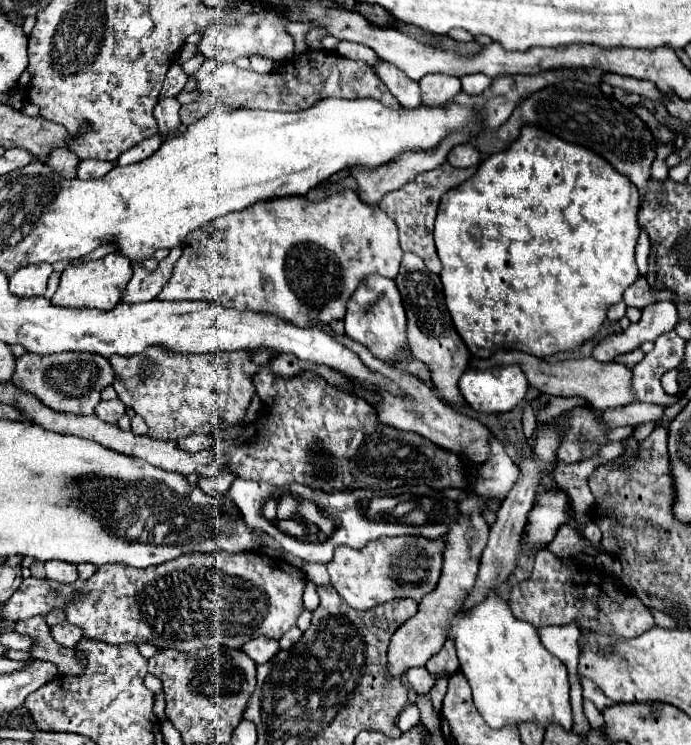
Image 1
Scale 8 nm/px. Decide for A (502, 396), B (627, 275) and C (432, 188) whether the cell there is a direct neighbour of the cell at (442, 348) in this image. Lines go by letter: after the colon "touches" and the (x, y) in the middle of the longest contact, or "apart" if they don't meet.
A: touches (458, 386)
B: touches (452, 317)
C: touches (423, 261)

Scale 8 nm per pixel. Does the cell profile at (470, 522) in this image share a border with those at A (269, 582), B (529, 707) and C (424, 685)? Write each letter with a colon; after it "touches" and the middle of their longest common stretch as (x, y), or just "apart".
A: apart
B: touches (451, 620)
C: touches (411, 668)

